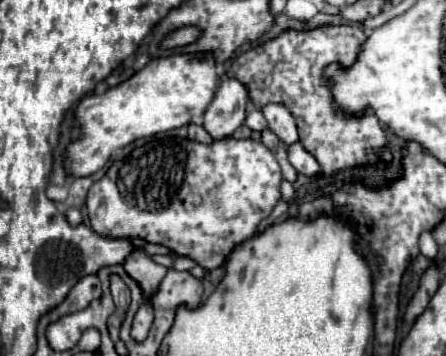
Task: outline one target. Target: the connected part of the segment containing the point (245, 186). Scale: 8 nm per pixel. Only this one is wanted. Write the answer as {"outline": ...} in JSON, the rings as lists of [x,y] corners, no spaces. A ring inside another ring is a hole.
{"outline":[[[162,134],[162,136],[154,136],[150,138],[144,146],[140,148],[134,148],[124,160],[116,160],[112,162],[112,166],[108,168],[108,172],[90,186],[88,190],[88,198],[86,198],[86,208],[88,208],[88,218],[90,218],[90,226],[100,234],[100,236],[108,236],[108,238],[126,238],[126,236],[140,236],[148,242],[154,242],[154,244],[162,244],[170,250],[174,250],[176,254],[184,254],[184,256],[190,256],[192,260],[196,260],[202,268],[206,270],[212,270],[212,268],[218,268],[222,266],[226,260],[228,260],[228,254],[232,252],[234,246],[238,246],[240,242],[244,242],[246,238],[250,238],[258,224],[268,218],[272,214],[272,208],[276,206],[276,202],[280,200],[280,182],[282,182],[282,174],[280,174],[280,166],[274,158],[274,154],[262,144],[262,142],[256,142],[252,138],[246,138],[246,140],[236,140],[236,138],[222,138],[222,140],[216,140],[212,144],[200,144],[200,142],[194,142],[194,140],[188,140],[188,138],[180,138],[180,136],[168,136],[168,134]]]}

